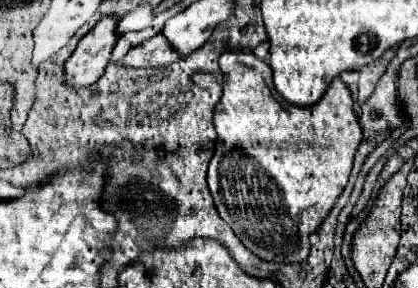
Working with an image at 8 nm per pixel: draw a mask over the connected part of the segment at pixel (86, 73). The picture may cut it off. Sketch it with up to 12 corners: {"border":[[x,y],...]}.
{"border":[[103,17],[63,67],[67,87],[99,81],[117,43]]}

